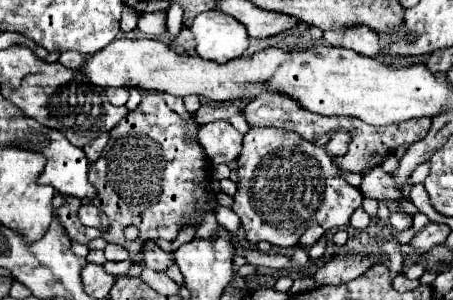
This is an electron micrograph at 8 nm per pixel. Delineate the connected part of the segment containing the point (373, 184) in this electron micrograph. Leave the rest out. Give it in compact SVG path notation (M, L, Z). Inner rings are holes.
M380 166L366 170L362 174L360 190L366 198L374 198L374 200L400 200L402 198L402 192L396 190L396 186L392 186L392 176L382 172Z

